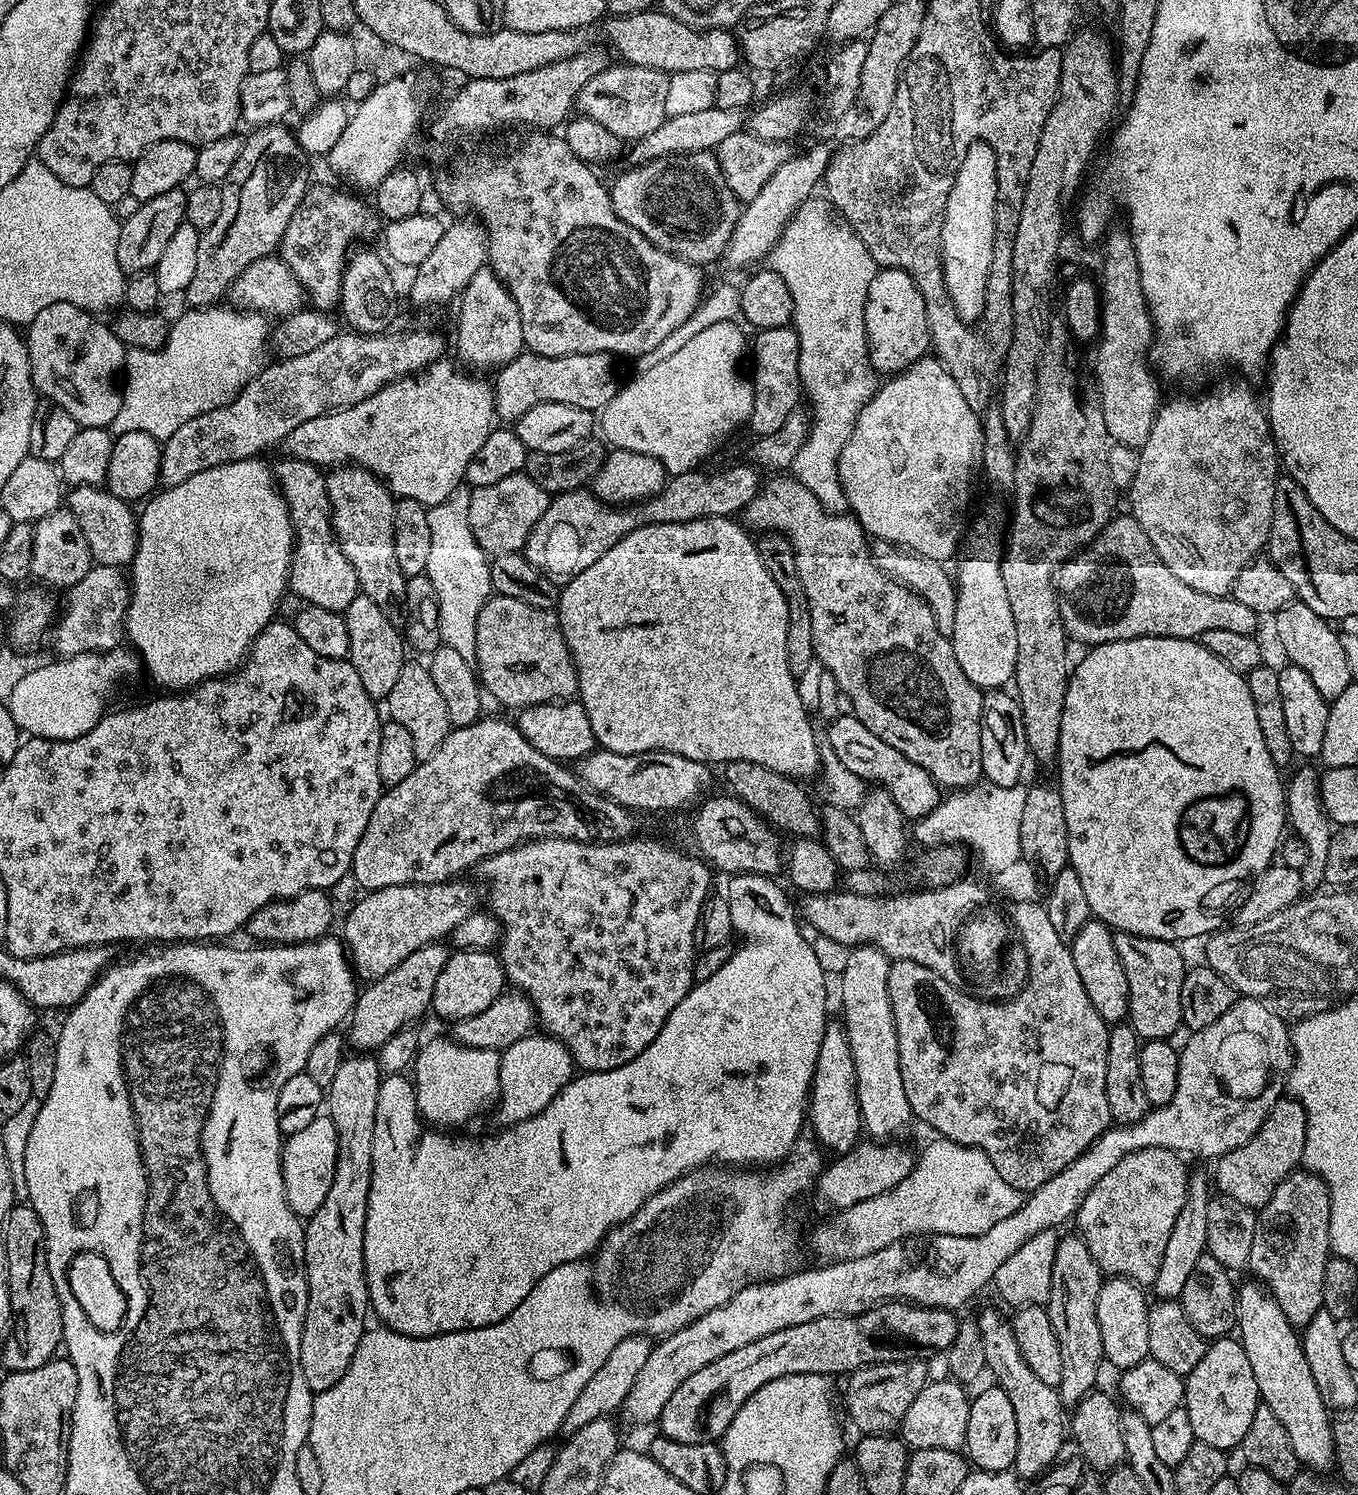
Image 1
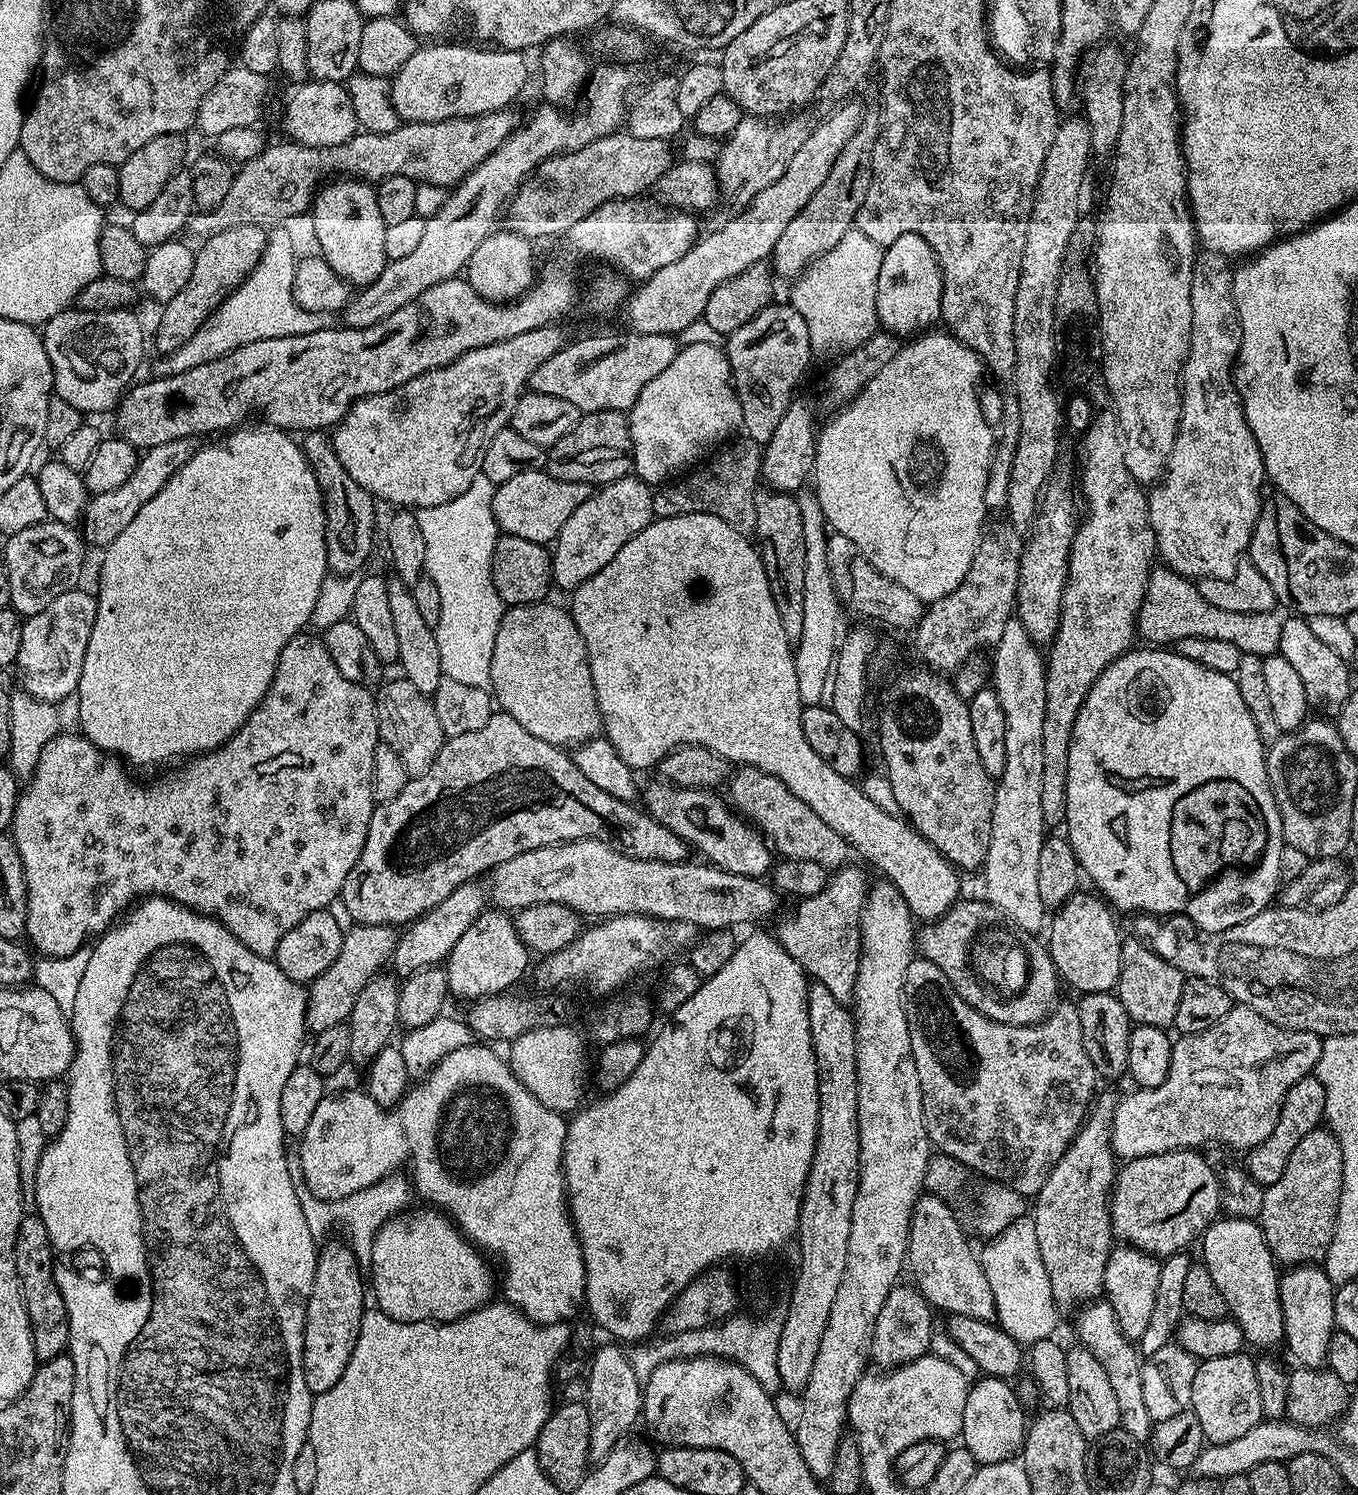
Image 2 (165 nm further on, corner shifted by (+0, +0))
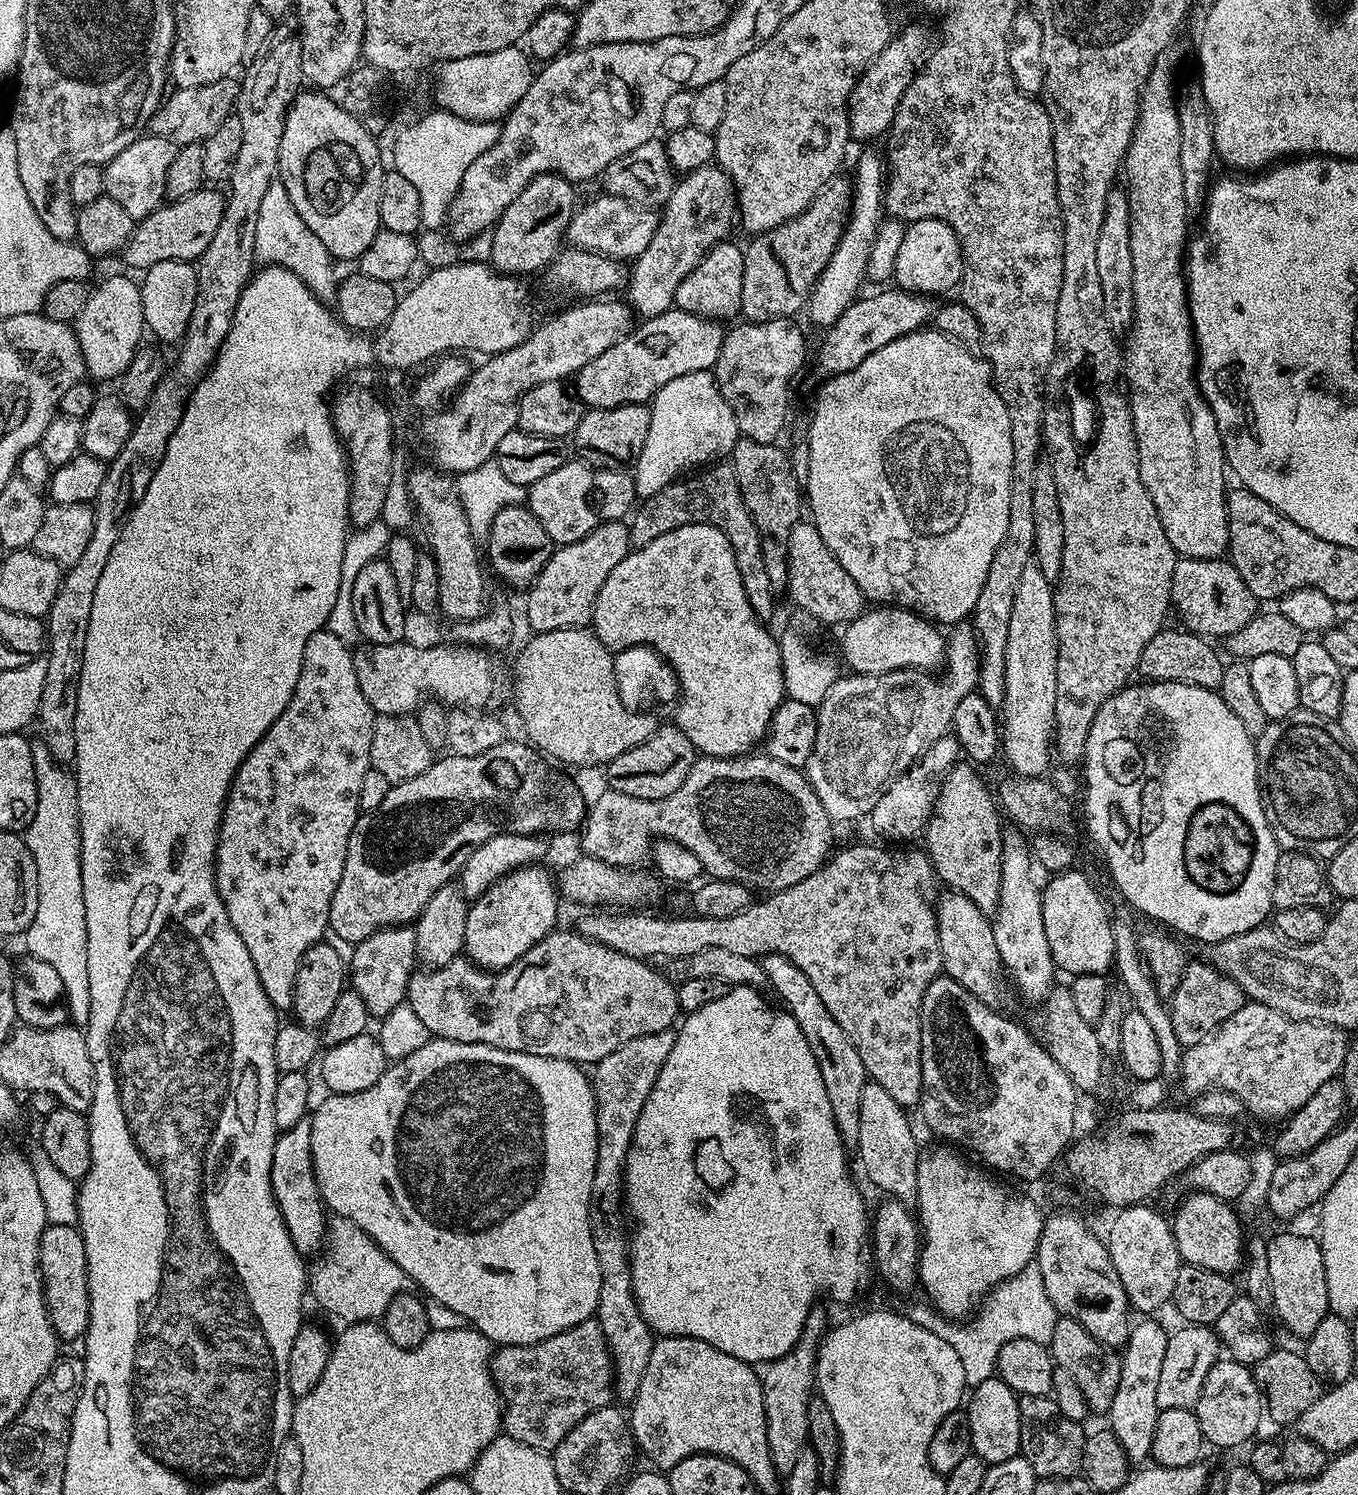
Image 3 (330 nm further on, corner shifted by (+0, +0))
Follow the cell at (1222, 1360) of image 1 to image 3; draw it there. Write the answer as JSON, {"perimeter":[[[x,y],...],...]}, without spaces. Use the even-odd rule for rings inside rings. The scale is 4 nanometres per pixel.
{"perimeter":[[[1231,1358],[1216,1360],[1214,1366],[1210,1366],[1210,1374],[1206,1374],[1206,1382],[1202,1382],[1194,1411],[1204,1439],[1211,1447],[1212,1444],[1216,1448],[1247,1445],[1260,1428],[1260,1416],[1262,1420],[1262,1397],[1255,1371],[1249,1365],[1239,1364]]]}

